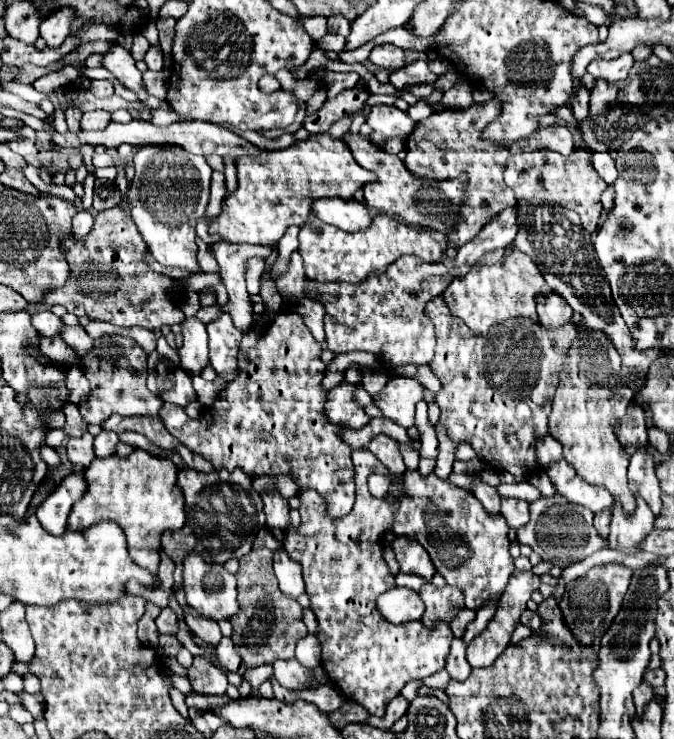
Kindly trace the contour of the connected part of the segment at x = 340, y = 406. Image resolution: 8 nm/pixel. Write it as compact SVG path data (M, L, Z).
M340 383L328 393L326 419L330 419L330 423L342 423L342 427L360 429L370 421L364 409L354 401L352 391L354 391L354 385Z

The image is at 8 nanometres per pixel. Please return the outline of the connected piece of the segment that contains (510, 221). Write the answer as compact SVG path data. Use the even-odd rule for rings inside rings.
M507 208L496 215L482 231L466 243L456 259L444 257L438 263L422 263L422 259L414 255L406 255L396 259L386 271L378 275L370 275L366 283L358 283L358 287L350 287L350 283L314 283L306 279L304 293L322 303L326 309L324 329L326 341L334 355L348 351L366 351L394 369L404 365L420 365L430 363L434 357L434 325L424 315L424 303L432 297L440 295L454 277L466 275L470 267L488 251L508 247L518 233L516 208Z

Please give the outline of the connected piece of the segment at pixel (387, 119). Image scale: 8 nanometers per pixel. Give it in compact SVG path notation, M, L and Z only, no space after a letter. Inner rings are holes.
M372 105L366 123L374 129L372 141L378 145L382 145L388 137L406 139L416 125L404 111L396 109L394 105Z

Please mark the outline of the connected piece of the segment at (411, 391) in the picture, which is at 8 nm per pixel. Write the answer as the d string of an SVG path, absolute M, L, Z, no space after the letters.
M396 377L390 379L388 385L372 399L386 419L408 429L414 425L414 411L416 411L416 403L422 399L422 393L424 387L416 379Z

